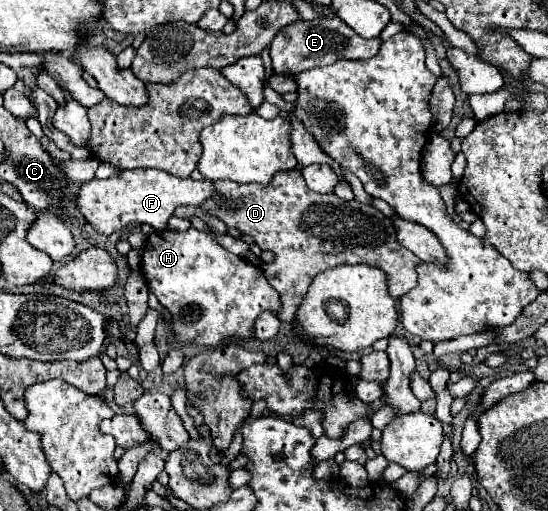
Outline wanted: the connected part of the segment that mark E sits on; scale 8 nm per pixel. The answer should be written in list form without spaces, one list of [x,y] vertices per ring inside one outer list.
[[[298,20],[286,28],[282,28],[276,38],[270,44],[270,58],[272,58],[272,70],[276,74],[298,74],[302,70],[314,68],[314,66],[326,66],[334,64],[338,58],[350,58],[350,60],[366,60],[378,52],[382,44],[382,38],[362,38],[358,36],[344,20]]]

